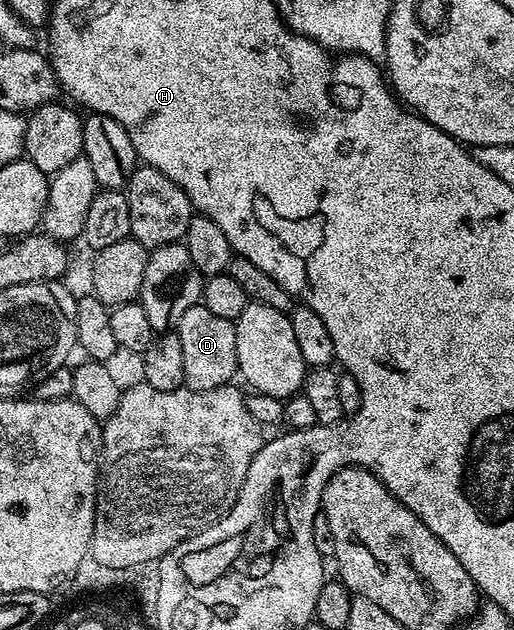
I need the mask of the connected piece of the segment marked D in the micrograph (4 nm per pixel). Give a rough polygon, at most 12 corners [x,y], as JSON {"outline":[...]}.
{"outline":[[203,305],[186,309],[184,386],[205,391],[237,378],[236,324]]}

